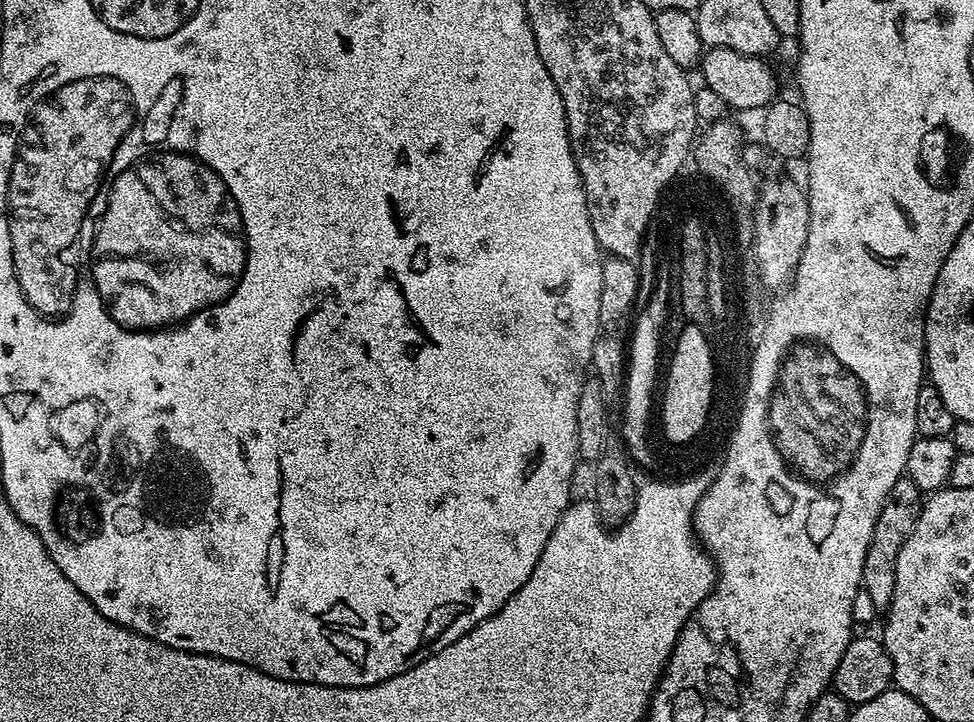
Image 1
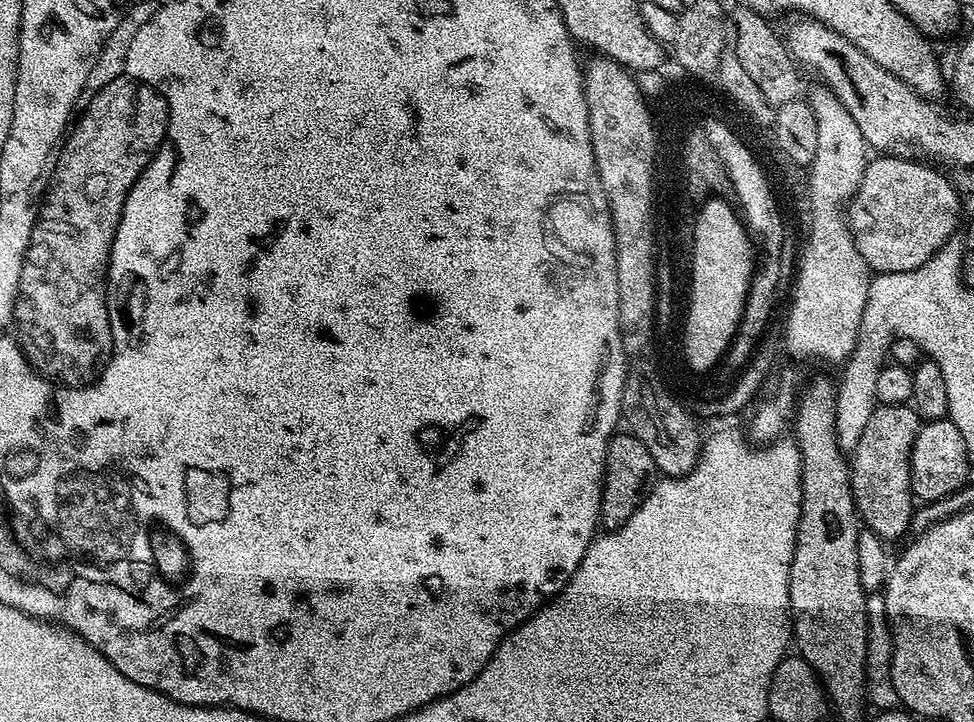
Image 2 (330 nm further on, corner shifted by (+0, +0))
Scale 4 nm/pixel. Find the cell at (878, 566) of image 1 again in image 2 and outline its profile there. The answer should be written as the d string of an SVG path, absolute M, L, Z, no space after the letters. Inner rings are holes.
M911 403L877 404L874 414L870 414L866 427L862 429L858 446L850 452L856 511L860 514L863 527L884 542L898 539L912 527L912 447L921 427L921 418Z

